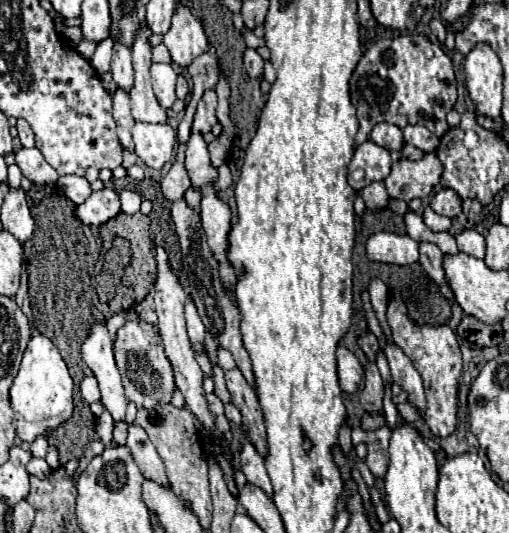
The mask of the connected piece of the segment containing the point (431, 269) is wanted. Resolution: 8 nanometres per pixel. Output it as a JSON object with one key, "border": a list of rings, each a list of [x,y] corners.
{"border":[[[422,242],[420,244],[420,264],[422,268],[426,270],[426,274],[438,284],[442,296],[454,304],[454,294],[446,282],[446,274],[444,274],[444,266],[442,266],[442,258],[444,254],[440,252],[440,248],[436,244],[428,244],[428,242]]]}

